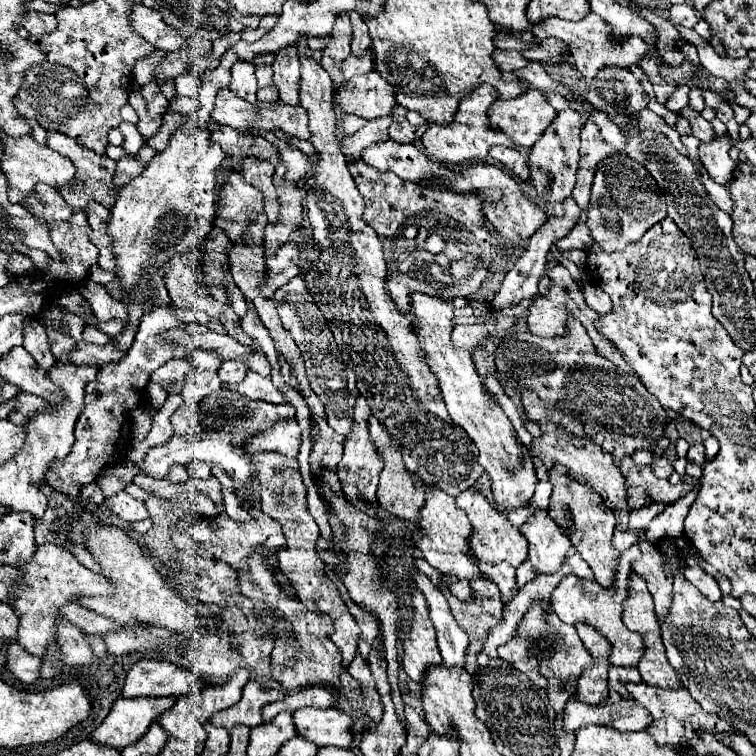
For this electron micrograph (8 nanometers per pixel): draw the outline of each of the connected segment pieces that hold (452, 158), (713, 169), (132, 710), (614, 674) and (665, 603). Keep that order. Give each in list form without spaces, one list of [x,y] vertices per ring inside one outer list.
[[[482,83],[480,87],[476,87],[472,93],[468,93],[462,101],[460,101],[460,107],[454,115],[454,119],[440,127],[440,123],[430,123],[430,127],[426,129],[426,133],[420,137],[420,143],[422,143],[422,149],[426,151],[426,155],[434,157],[436,161],[444,163],[444,165],[450,165],[450,167],[466,167],[478,159],[484,159],[490,151],[492,145],[508,145],[508,147],[514,147],[518,149],[520,153],[526,153],[526,149],[520,149],[512,143],[510,137],[506,137],[504,133],[500,131],[494,131],[488,127],[488,107],[492,105],[492,101],[498,99],[496,95],[496,89],[490,87],[488,83]]]
[[[726,133],[726,135],[716,135],[716,139],[712,139],[712,143],[700,143],[700,147],[698,147],[702,165],[708,169],[710,177],[720,185],[726,185],[732,179],[732,171],[734,171],[736,163],[730,159],[728,151],[734,145],[736,145],[736,141]]]
[[[120,697],[104,723],[94,731],[92,741],[116,749],[124,749],[144,737],[152,721],[176,703],[176,697]]]
[[[612,665],[612,667],[608,669],[608,675],[610,675],[610,689],[624,693],[624,699],[632,701],[632,697],[628,697],[628,693],[626,693],[626,687],[624,687],[624,685],[626,685],[626,681],[640,681],[638,669],[634,669],[634,667],[616,667],[616,665]]]
[[[638,531],[638,545],[640,545],[642,557],[632,563],[632,571],[646,581],[648,591],[656,605],[656,615],[664,617],[672,603],[672,573],[664,565],[660,551],[656,551],[652,543],[646,541],[644,531]]]

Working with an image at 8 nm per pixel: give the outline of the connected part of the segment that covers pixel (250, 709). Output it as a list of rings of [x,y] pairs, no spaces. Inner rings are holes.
[[[250,679],[242,691],[242,699],[216,713],[212,717],[212,723],[216,723],[216,727],[226,727],[226,729],[232,729],[236,725],[248,725],[248,727],[256,727],[260,725],[264,719],[260,717],[260,711],[264,705],[272,703],[272,701],[278,701],[282,699],[284,691],[282,687],[266,687],[264,683],[258,683],[254,679]]]

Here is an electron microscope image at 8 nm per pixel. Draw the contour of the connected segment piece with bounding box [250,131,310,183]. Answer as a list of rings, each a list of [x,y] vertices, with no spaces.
[[[250,131],[250,133],[268,139],[278,149],[280,161],[286,165],[286,175],[284,175],[286,181],[298,183],[300,179],[306,177],[306,173],[310,169],[310,161],[306,159],[306,155],[300,149],[296,149],[292,143],[284,143],[284,141],[276,139],[276,135],[272,131]]]

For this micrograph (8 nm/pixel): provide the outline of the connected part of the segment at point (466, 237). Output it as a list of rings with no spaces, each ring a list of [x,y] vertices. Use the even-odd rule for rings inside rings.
[[[354,161],[348,165],[350,175],[356,181],[360,195],[364,197],[364,213],[362,219],[376,231],[382,241],[384,261],[388,267],[386,287],[402,313],[410,313],[410,291],[424,291],[430,295],[472,295],[482,287],[482,281],[490,273],[492,249],[490,249],[490,233],[484,219],[474,219],[474,211],[482,211],[480,203],[460,203],[468,199],[478,199],[476,195],[456,195],[452,191],[428,191],[428,187],[420,187],[412,181],[398,179],[396,175],[382,175],[380,171],[368,167],[364,161]],[[408,229],[414,229],[416,235],[410,237]],[[414,277],[442,277],[442,281],[434,279],[434,287],[426,285],[426,281],[418,281]]]

